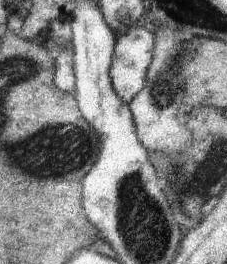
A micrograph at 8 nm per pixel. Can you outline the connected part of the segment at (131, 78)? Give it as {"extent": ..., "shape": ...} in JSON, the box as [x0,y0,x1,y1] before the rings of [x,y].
{"extent":[109,23,155,104],"shape":[[[142,23],[120,34],[114,45],[114,57],[109,72],[114,92],[129,104],[146,85],[147,72],[154,59],[155,34]]]}

